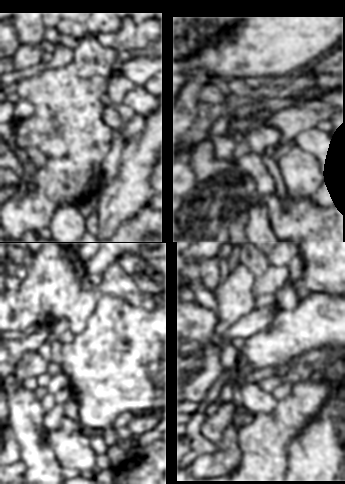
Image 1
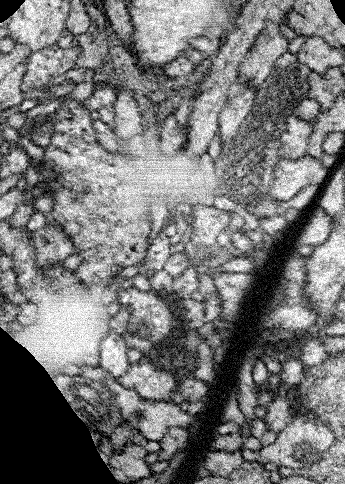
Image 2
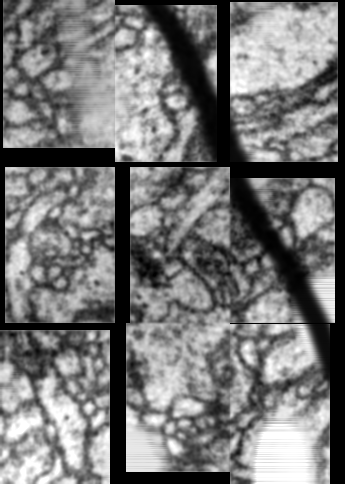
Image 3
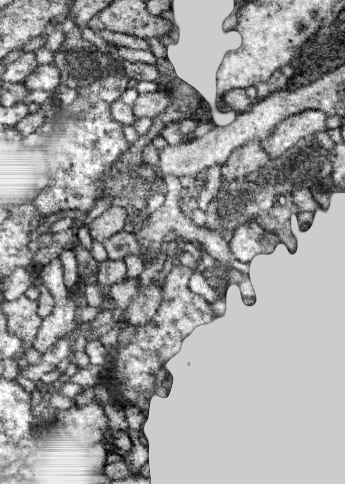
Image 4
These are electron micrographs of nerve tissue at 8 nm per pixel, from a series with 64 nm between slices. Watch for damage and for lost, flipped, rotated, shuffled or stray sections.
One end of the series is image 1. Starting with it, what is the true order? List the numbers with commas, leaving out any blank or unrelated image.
1, 3, 2, 4

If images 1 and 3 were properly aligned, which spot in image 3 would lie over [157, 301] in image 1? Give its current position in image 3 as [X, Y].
[221, 305]

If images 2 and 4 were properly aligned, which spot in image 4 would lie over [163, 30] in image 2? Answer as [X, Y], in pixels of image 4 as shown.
[247, 62]

